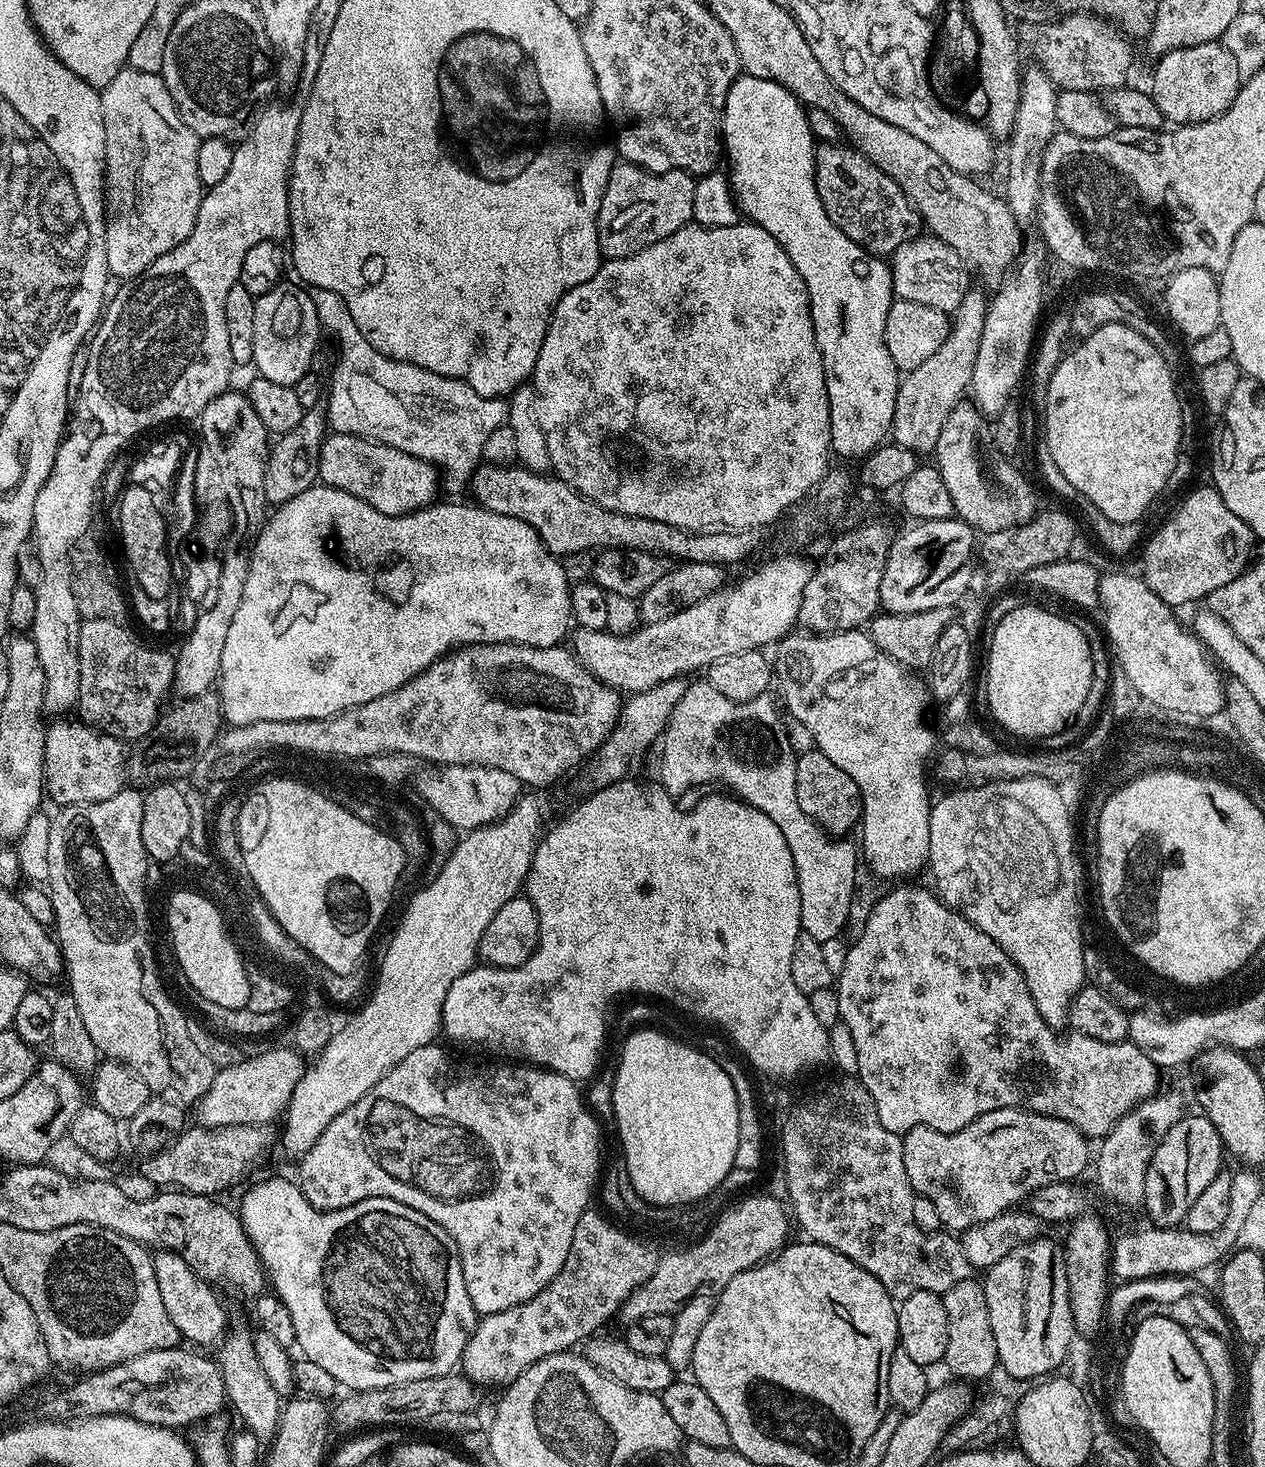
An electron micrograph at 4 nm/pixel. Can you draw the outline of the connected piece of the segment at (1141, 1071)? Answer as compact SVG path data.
M904 886L893 887L896 888L893 892L888 892L885 896L883 893L877 899L861 936L851 941L846 954L846 966L842 966L842 974L834 980L840 1018L854 1037L854 1047L858 1053L856 1076L870 1094L870 1098L874 1098L876 1113L886 1130L903 1134L918 1126L926 1126L939 1132L957 1132L982 1114L990 1114L990 1110L1024 1108L1028 1112L1057 1116L1060 1120L1070 1122L1070 1126L1077 1128L1086 1138L1103 1138L1131 1108L1156 1095L1161 1087L1161 1069L1157 1068L1154 1062L1150 1062L1150 1058L1146 1058L1146 1054L1142 1054L1138 1046L1130 1042L1098 1042L1098 1038L1086 1038L1086 1034L1073 1031L1069 1031L1068 1036L1060 1036L1064 1034L1052 1028L1038 1014L1038 1008L1034 1006L1034 998L1030 998L1019 966L1008 957L1006 950L1002 950L1002 946L998 946L998 942L994 942L994 938L990 938L990 934L982 934L978 926L974 926L966 917L948 907L935 891L900 887Z

